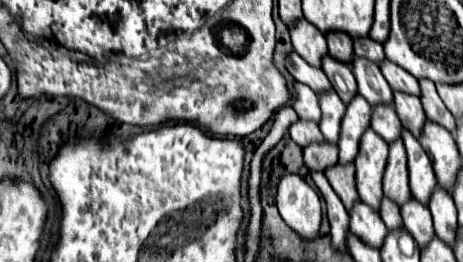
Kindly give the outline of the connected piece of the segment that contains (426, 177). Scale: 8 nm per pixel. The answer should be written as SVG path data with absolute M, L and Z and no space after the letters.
M403 130L403 144L407 148L407 156L409 156L409 184L411 184L411 194L413 198L417 198L417 202L421 204L429 204L431 194L437 188L437 180L431 168L431 160L425 154L425 150L421 148L421 144L417 142L417 138L413 138L409 134L409 130Z

